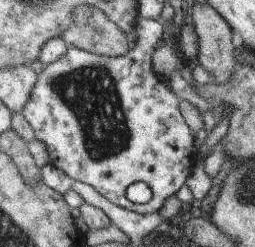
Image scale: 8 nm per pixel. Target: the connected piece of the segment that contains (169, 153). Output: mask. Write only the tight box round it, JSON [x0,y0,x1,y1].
[22,16,197,215]

